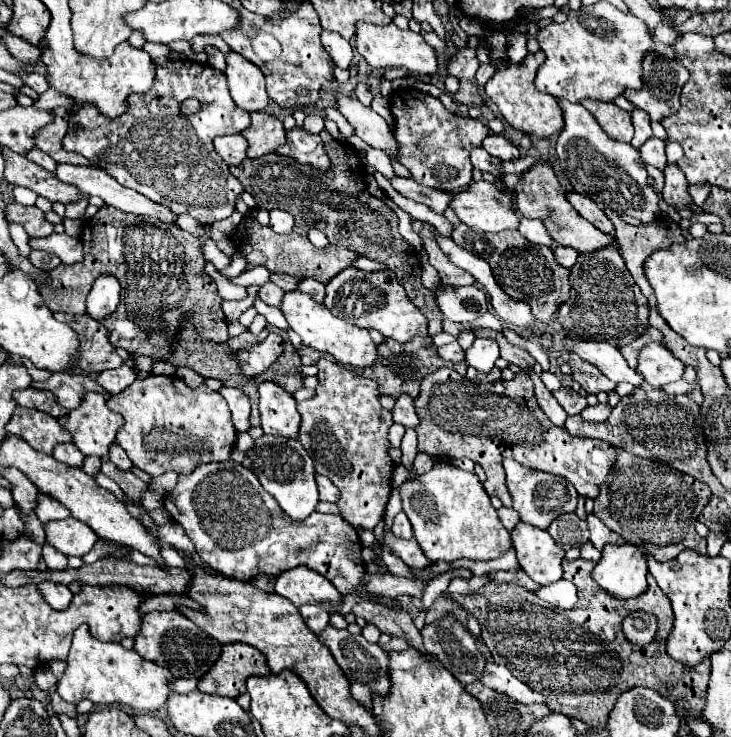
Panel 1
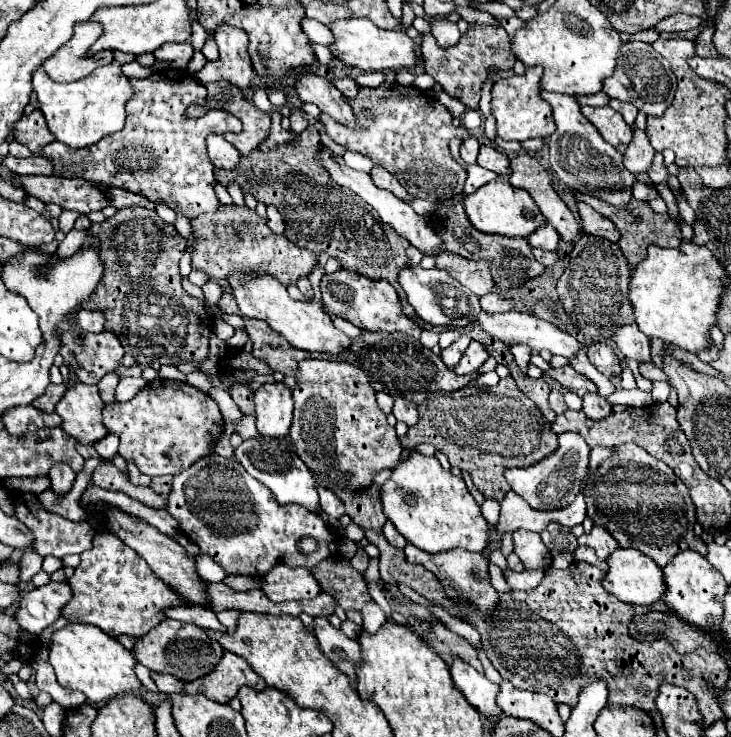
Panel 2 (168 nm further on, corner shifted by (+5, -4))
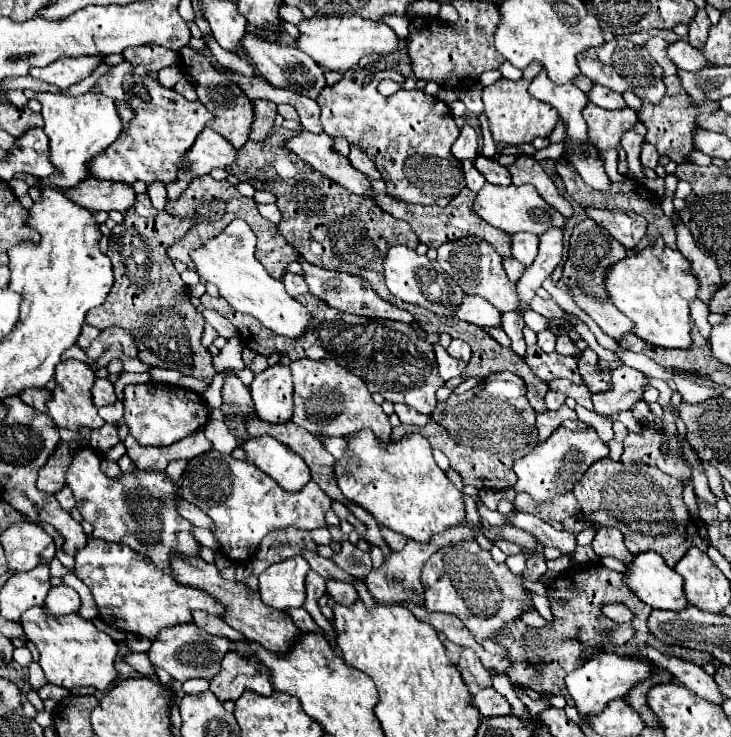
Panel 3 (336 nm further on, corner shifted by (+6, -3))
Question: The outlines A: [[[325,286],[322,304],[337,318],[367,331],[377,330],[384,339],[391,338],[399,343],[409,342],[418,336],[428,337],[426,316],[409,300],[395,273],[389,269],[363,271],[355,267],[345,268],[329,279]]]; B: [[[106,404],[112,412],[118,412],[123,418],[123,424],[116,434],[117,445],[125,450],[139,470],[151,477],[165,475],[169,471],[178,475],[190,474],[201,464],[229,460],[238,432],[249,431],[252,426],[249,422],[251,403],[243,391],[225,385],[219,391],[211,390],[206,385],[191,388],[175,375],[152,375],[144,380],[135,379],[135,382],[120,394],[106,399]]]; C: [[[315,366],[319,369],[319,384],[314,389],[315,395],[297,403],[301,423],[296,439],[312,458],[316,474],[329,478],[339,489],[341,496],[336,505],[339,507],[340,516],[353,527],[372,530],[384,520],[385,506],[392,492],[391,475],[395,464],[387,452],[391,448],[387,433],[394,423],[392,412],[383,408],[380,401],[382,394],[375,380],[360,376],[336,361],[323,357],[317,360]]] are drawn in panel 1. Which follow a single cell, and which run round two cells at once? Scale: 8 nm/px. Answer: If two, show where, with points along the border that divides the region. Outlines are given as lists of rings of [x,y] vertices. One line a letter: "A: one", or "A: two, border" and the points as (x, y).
A: one
B: two, border (218, 391), (227, 405), (233, 429), (237, 433)
C: one

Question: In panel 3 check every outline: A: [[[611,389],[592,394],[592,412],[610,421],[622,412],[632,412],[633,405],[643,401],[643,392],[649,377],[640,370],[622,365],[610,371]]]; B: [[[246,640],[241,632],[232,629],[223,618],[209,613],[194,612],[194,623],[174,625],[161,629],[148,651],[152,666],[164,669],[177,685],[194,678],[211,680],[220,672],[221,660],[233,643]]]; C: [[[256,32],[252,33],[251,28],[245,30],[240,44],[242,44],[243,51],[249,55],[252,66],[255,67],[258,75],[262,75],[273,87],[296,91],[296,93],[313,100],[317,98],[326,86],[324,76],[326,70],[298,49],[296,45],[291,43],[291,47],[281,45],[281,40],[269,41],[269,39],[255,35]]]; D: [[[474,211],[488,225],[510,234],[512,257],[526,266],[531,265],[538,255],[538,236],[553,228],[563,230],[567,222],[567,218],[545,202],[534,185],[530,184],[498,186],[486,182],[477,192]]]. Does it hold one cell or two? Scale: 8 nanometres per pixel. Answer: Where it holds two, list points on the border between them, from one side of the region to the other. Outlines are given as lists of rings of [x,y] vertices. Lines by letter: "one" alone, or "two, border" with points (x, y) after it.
A: one
B: two, border (193, 623), (206, 632), (225, 637), (232, 643)
C: one
D: two, border (510, 234), (512, 232), (526, 231), (538, 235)

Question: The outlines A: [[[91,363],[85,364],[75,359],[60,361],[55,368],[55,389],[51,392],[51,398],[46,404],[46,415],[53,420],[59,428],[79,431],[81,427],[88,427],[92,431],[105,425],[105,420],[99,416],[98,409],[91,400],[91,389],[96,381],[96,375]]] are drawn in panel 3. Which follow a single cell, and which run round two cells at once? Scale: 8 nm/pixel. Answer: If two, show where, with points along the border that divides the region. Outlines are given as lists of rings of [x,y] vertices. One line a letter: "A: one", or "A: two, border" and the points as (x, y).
A: one

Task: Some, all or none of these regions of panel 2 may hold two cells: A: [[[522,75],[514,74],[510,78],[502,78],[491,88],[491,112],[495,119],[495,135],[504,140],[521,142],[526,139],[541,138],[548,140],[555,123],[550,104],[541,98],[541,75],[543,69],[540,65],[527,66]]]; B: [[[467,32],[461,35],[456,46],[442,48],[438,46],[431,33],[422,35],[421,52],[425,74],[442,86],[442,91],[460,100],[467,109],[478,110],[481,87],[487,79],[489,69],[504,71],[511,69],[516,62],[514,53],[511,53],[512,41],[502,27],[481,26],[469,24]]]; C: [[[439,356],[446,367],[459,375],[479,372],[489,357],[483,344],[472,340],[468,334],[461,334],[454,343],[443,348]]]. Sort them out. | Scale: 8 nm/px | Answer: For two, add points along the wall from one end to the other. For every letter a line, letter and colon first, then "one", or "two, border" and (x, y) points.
A: one
B: one
C: two, border (472, 340), (461, 354), (459, 362), (453, 369)

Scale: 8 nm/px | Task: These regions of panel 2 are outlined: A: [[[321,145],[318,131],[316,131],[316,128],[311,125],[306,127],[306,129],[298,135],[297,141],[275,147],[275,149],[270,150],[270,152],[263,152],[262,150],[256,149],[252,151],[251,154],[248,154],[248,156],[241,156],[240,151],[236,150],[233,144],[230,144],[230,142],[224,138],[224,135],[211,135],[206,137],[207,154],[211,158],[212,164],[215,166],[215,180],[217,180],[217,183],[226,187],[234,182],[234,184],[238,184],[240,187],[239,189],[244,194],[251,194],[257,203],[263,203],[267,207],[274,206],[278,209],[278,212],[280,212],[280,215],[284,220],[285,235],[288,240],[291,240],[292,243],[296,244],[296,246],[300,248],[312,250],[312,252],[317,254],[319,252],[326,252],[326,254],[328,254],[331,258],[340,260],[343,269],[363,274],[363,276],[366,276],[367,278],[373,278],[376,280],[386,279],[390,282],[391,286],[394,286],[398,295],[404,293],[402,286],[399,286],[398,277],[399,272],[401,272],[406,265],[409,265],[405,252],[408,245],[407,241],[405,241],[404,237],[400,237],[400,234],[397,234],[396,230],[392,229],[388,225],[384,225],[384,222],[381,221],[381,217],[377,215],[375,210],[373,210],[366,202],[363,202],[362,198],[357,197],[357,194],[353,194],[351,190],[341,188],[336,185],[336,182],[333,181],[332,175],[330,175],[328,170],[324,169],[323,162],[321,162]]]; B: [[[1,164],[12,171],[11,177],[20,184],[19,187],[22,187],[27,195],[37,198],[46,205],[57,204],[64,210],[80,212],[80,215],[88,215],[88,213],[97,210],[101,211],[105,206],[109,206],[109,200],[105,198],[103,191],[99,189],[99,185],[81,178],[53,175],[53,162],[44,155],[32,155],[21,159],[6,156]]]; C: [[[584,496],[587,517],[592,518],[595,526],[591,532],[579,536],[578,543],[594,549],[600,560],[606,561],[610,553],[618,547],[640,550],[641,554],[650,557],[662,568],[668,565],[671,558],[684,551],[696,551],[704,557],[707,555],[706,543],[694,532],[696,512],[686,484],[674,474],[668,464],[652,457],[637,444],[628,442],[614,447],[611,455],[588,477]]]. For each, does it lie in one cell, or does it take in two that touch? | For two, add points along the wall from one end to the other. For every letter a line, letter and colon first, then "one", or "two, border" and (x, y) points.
A: two, border (241, 156), (232, 169), (215, 169)
B: two, border (12, 173), (32, 173), (52, 175)
C: two, border (595, 526), (601, 525), (619, 546)

